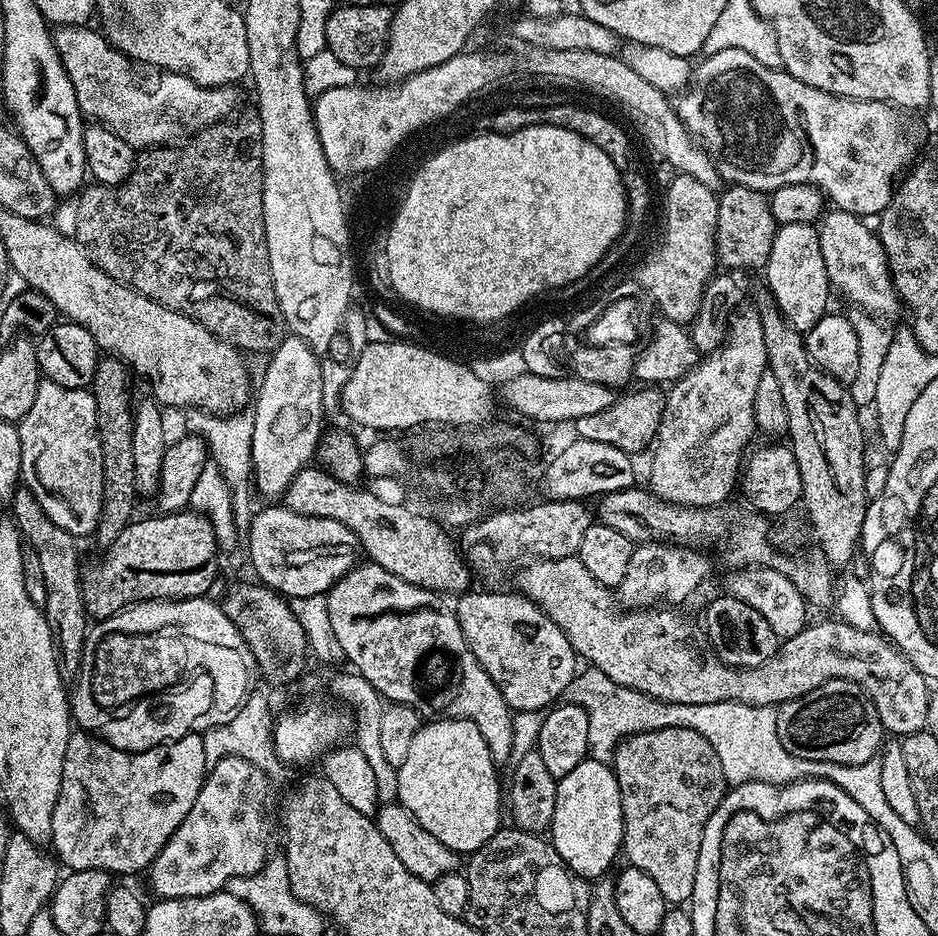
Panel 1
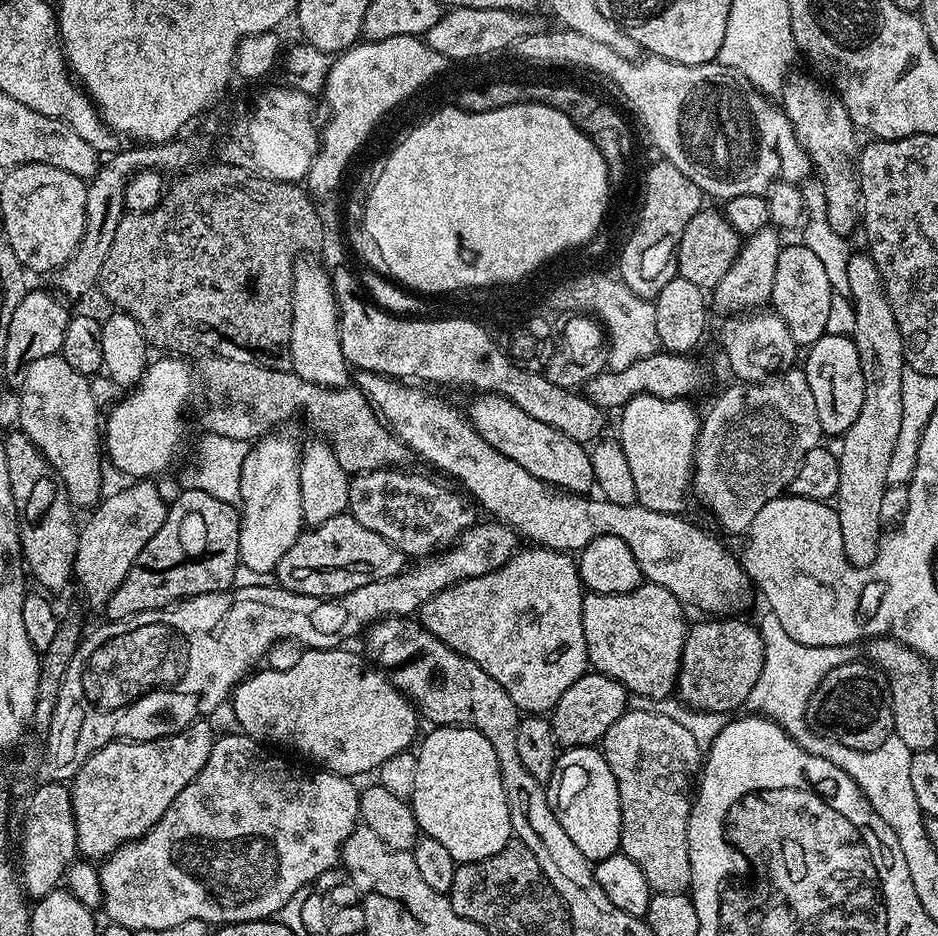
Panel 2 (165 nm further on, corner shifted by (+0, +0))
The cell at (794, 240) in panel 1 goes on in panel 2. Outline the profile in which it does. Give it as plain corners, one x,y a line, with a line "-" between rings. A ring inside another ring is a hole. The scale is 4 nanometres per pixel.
802,242
785,243
778,254
778,270
774,270
774,290
770,304
789,328
797,346
813,344
828,332
833,295
821,259

